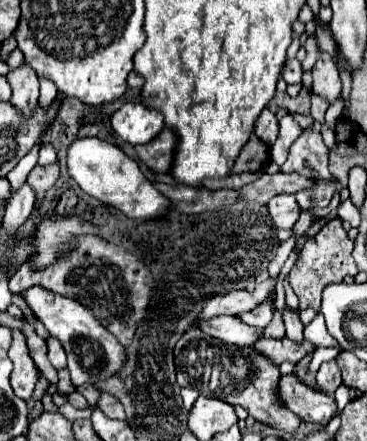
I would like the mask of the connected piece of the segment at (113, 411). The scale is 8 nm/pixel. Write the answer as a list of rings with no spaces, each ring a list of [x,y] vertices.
[[[102,393],[102,397],[100,397],[100,409],[110,419],[124,419],[124,409],[122,409],[120,401],[114,399],[108,393]]]

